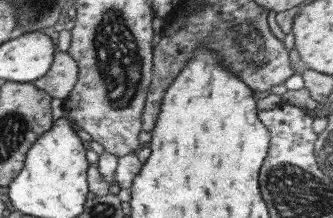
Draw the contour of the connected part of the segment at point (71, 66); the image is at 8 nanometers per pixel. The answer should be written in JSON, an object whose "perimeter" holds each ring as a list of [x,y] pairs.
{"perimeter":[[[58,50],[47,74],[33,83],[36,88],[46,91],[52,99],[65,100],[78,80],[79,68],[77,65],[76,60],[67,52]]]}

